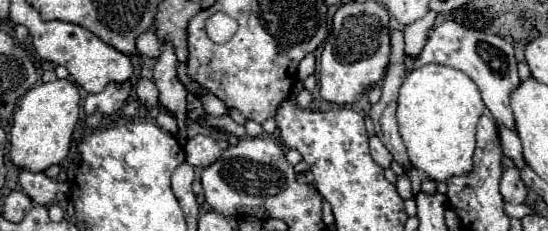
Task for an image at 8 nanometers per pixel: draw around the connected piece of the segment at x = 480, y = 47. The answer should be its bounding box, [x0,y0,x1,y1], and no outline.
[413,21,519,129]

